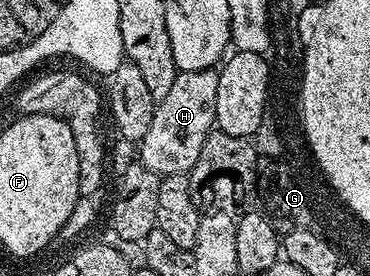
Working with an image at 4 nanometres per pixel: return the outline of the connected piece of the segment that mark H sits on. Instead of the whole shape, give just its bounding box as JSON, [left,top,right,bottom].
[137,70,217,177]

